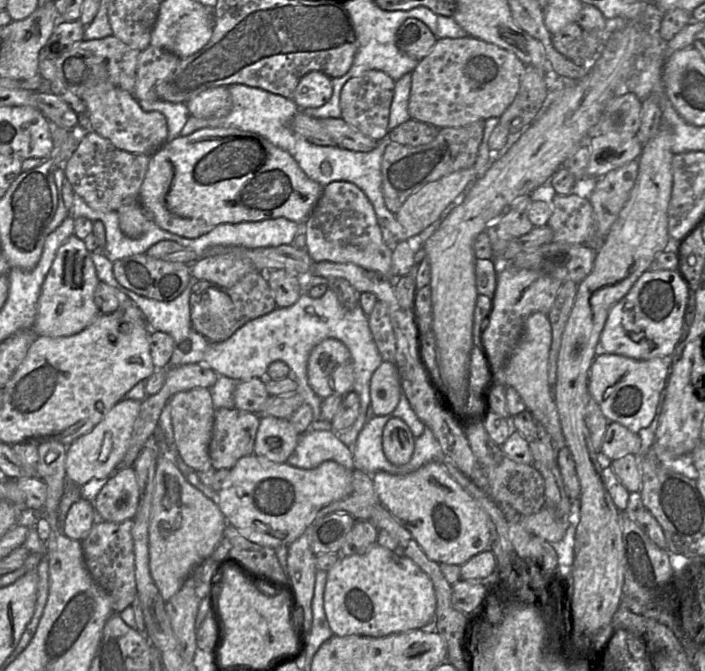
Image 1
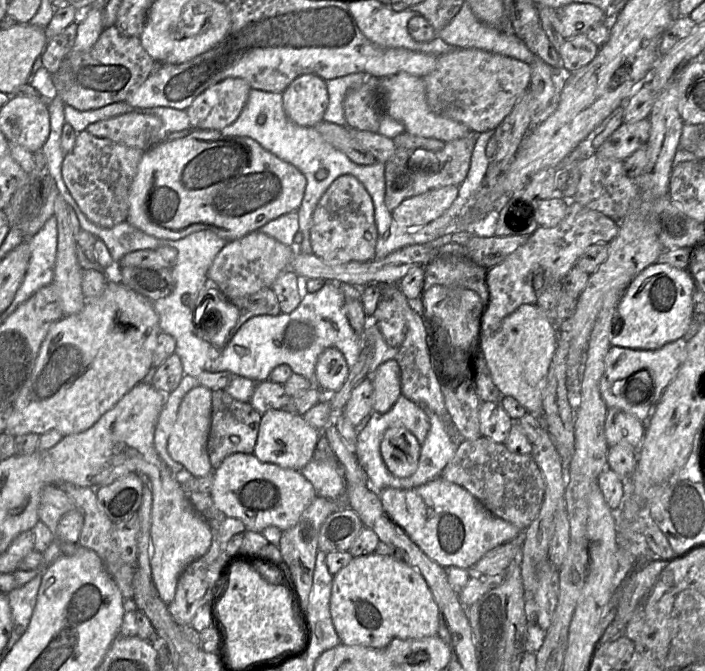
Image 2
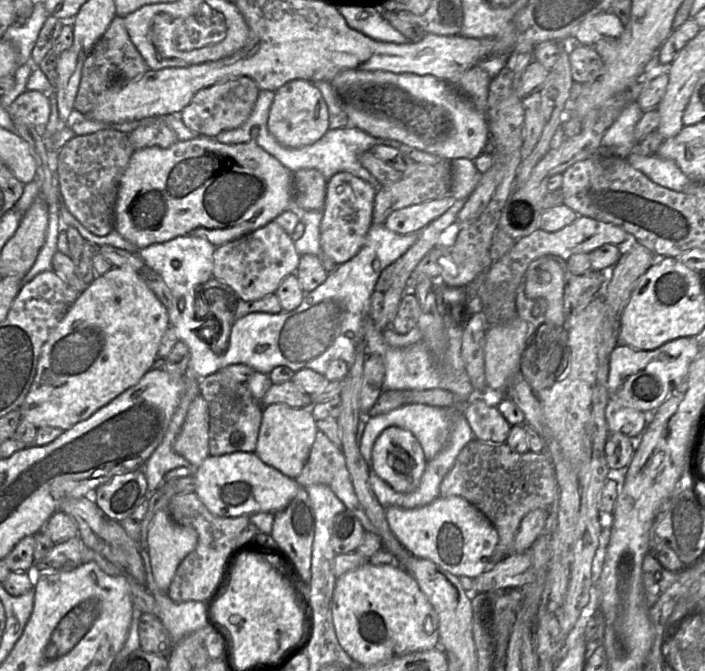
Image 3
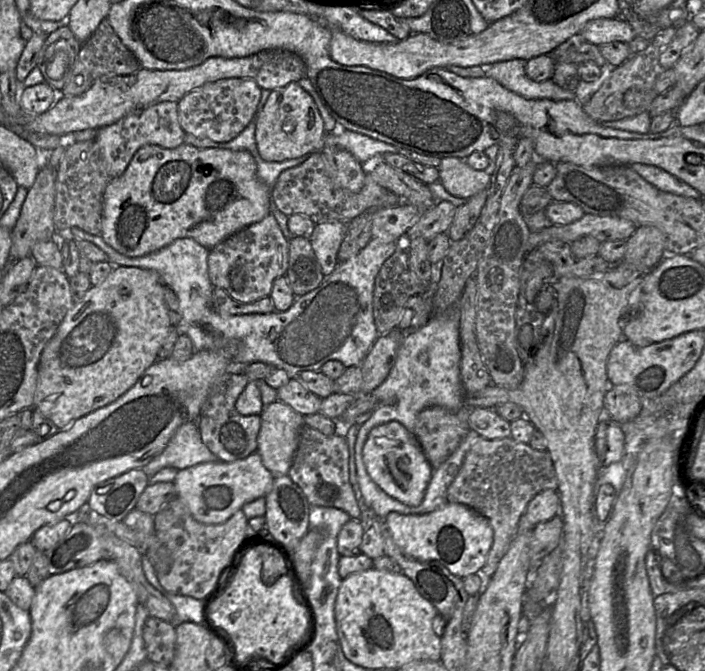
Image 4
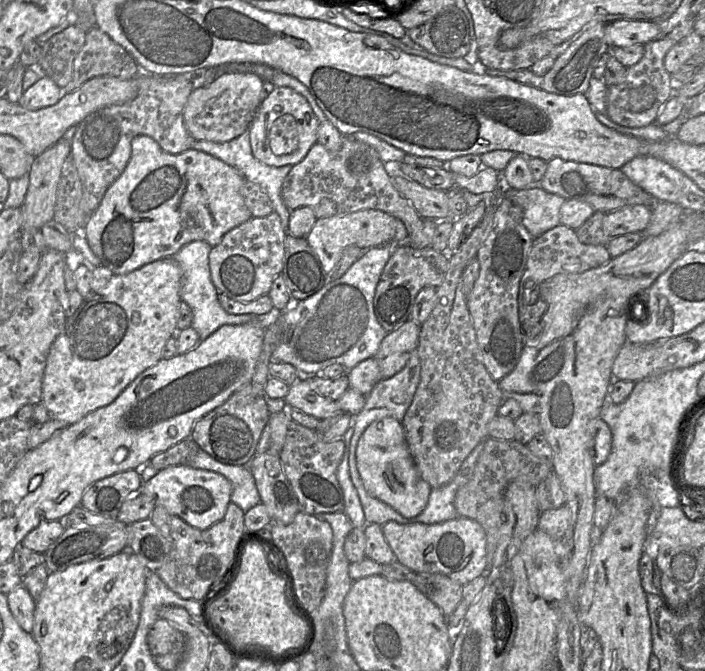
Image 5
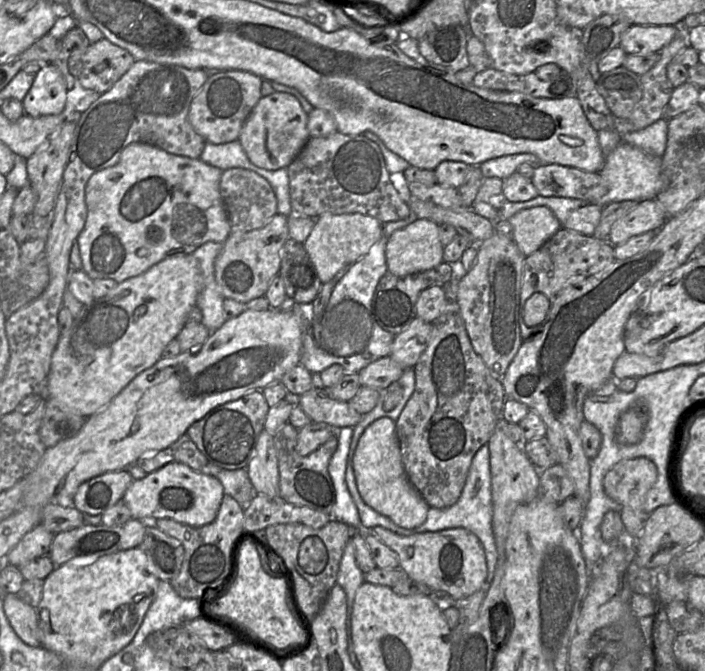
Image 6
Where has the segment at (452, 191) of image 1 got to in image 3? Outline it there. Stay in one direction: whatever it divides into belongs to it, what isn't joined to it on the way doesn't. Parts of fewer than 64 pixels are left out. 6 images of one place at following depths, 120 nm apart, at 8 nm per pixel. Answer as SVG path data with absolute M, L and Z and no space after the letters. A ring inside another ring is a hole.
M447 195L439 200L431 200L399 209L386 218L384 226L400 235L419 232L443 215L455 201L453 197Z

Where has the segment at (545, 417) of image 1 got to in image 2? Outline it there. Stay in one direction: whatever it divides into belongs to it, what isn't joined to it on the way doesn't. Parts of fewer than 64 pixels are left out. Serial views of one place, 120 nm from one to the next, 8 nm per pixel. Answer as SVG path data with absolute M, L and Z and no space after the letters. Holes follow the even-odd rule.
M524 304L508 315L500 328L488 337L481 337L483 354L492 380L503 396L515 398L528 413L543 417L543 393L546 378L555 353L555 333L548 315L537 305Z

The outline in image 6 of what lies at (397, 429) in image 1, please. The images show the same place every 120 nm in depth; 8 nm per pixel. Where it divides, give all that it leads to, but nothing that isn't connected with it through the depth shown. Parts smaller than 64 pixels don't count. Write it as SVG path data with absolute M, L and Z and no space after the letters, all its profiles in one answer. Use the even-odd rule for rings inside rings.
M381 417L365 429L354 453L353 470L359 493L373 510L406 529L414 529L425 522L429 506L407 478L395 421Z

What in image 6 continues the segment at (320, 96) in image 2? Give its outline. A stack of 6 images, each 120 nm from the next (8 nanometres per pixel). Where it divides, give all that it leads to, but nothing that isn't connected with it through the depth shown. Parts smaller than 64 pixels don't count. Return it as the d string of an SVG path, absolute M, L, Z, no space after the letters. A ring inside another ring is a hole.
M275 91L258 101L238 140L254 165L267 170L287 168L310 139L307 123L308 114L299 101L291 94Z

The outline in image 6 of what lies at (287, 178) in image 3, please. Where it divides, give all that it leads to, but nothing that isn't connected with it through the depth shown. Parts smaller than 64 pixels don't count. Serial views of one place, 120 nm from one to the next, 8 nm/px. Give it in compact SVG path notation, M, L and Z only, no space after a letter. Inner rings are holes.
M131 143L125 147L118 163L97 171L85 187L87 218L76 242L82 269L91 279L113 279L121 283L138 276L166 257L179 252L192 252L212 241L224 243L231 225L220 193L223 170L199 159L169 153L146 143Z

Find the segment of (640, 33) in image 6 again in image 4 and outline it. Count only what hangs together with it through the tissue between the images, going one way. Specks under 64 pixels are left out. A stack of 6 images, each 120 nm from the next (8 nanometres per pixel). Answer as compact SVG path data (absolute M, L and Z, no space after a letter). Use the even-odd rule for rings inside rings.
M599 18L591 20L579 33L587 42L601 46L611 42L630 43L636 39L632 27L623 19Z

